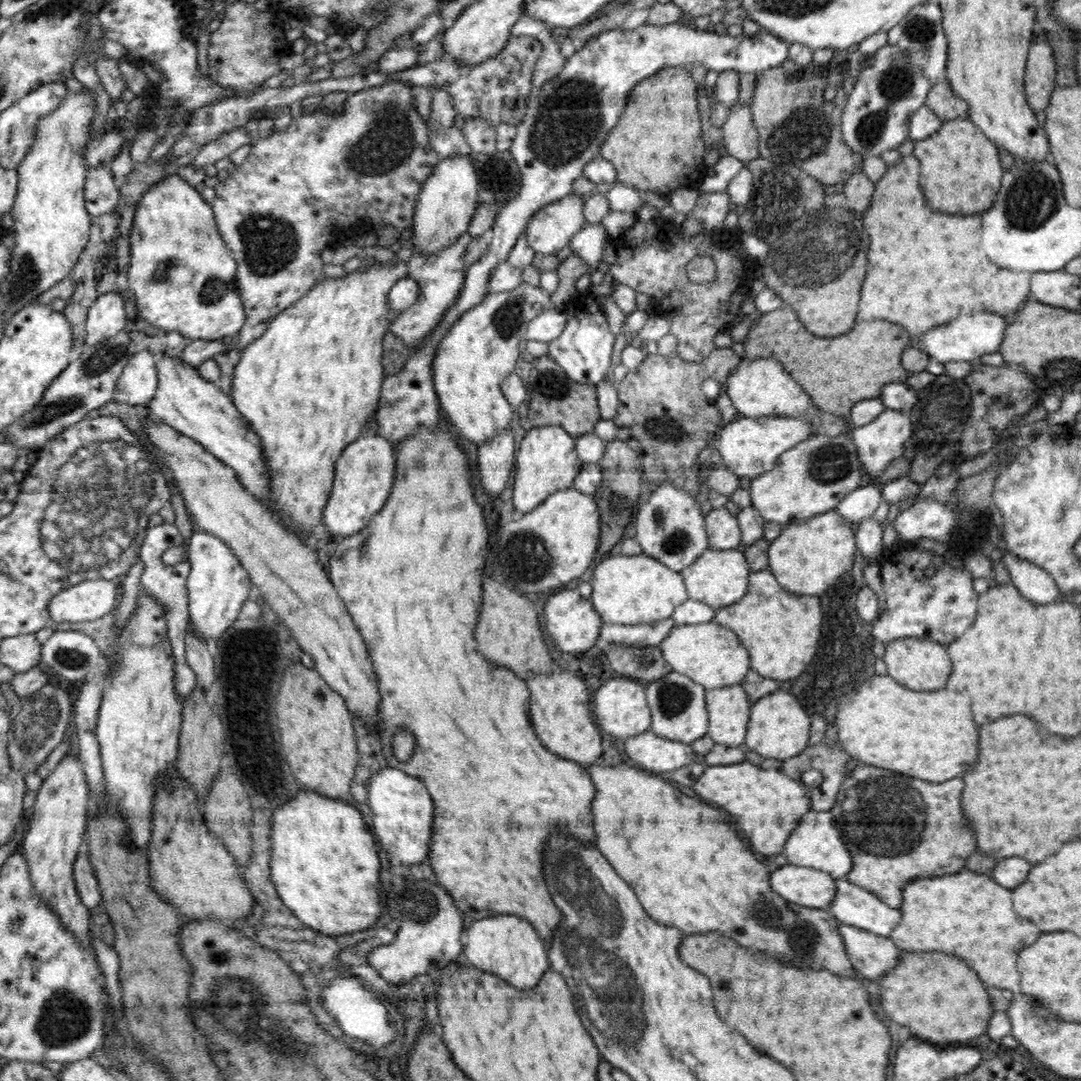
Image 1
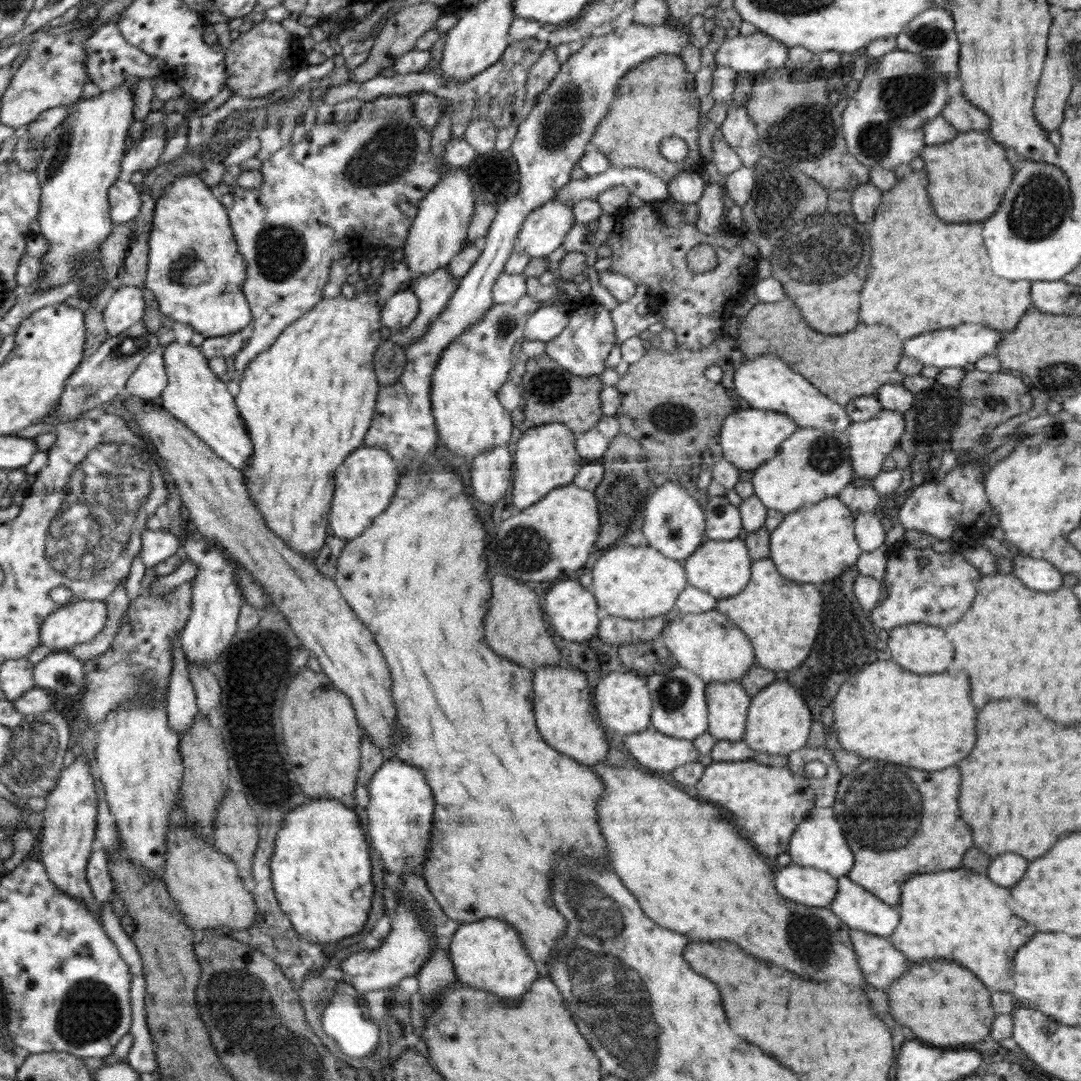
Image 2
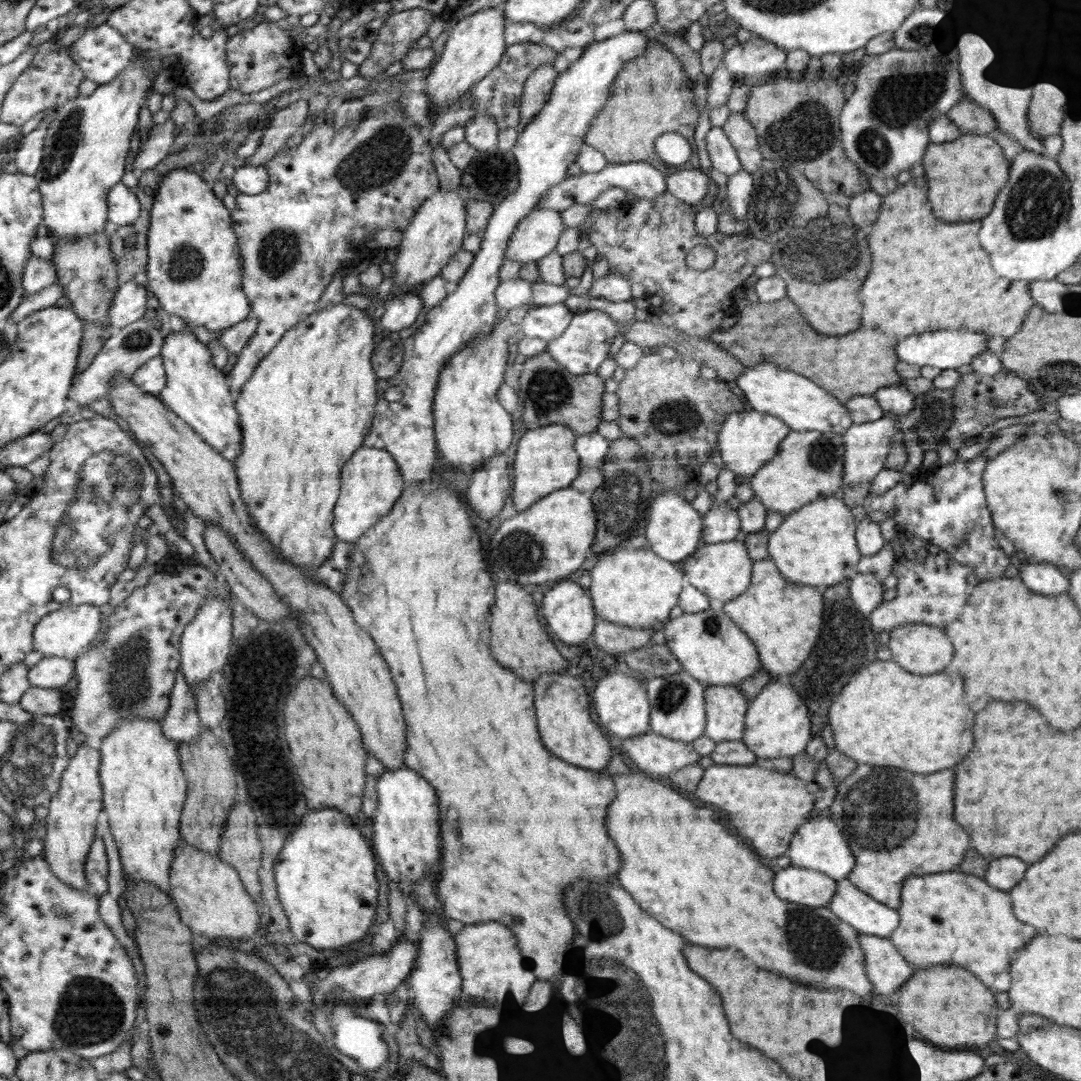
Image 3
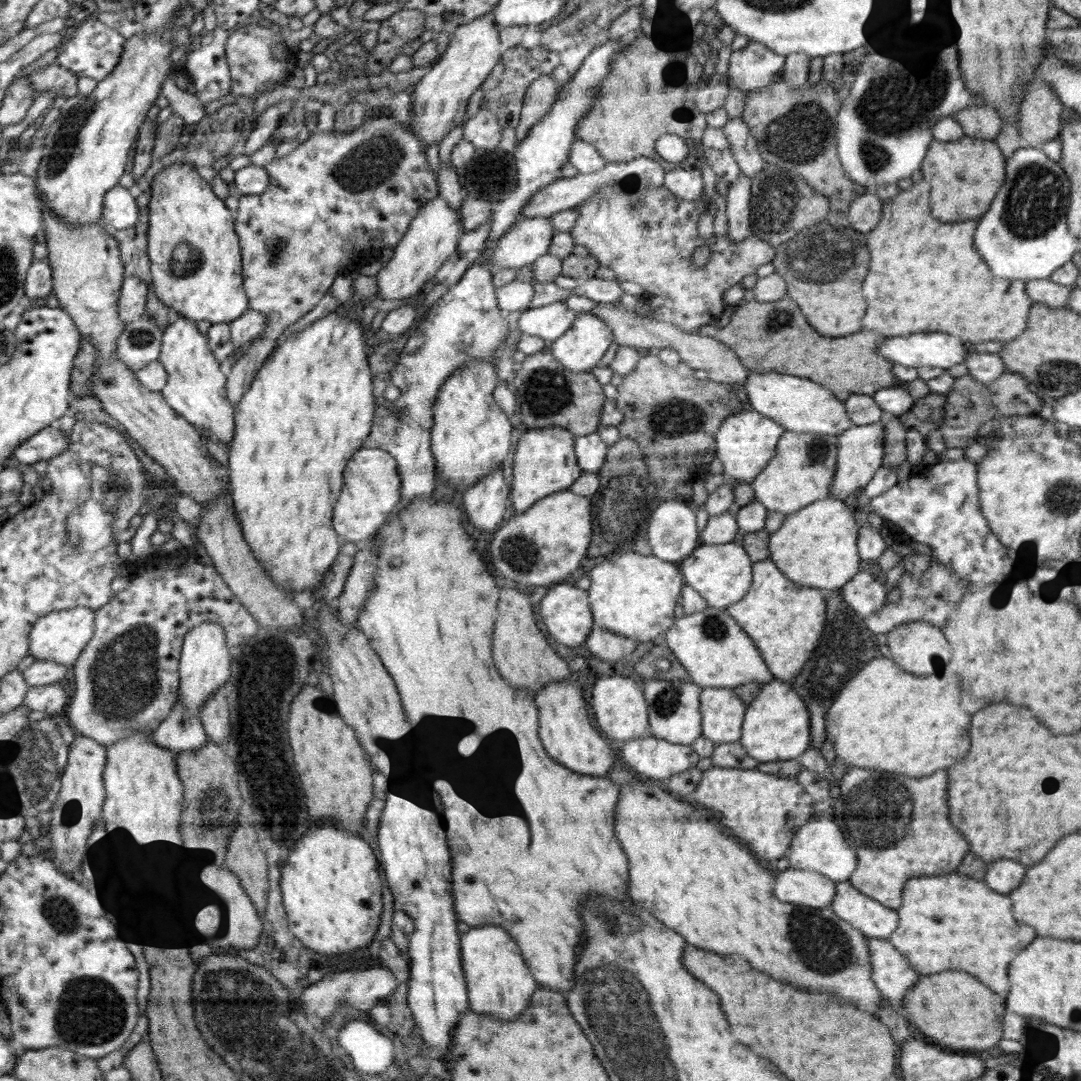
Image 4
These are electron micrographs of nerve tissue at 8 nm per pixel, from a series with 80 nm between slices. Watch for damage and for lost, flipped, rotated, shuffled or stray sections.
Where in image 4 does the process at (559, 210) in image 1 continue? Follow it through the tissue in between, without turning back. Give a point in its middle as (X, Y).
(530, 239)

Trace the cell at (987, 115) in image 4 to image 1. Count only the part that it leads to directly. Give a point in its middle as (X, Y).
(940, 100)

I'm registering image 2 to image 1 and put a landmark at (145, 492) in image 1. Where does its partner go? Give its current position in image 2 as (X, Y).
(149, 494)

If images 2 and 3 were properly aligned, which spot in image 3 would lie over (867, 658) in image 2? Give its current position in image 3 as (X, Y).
(867, 658)

